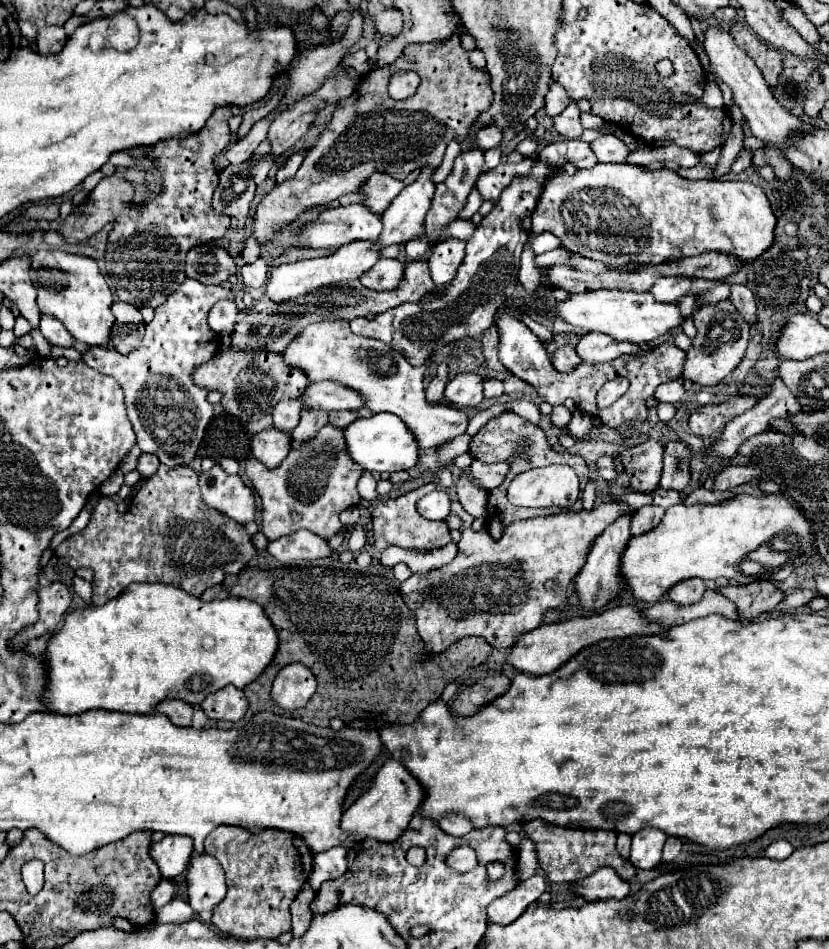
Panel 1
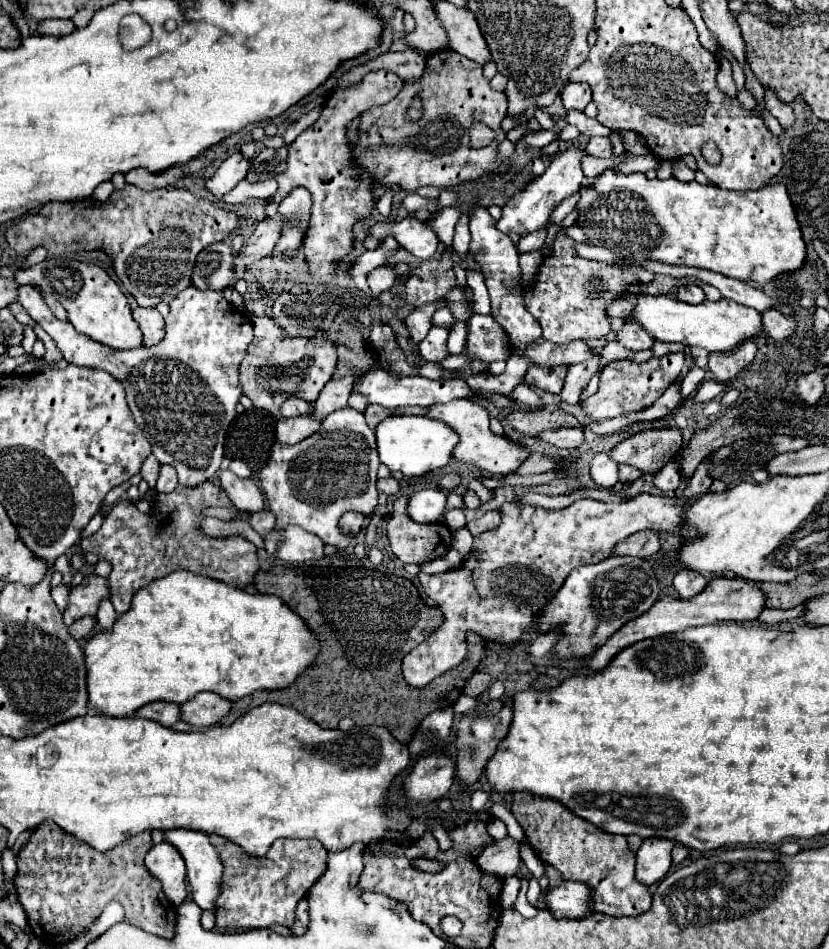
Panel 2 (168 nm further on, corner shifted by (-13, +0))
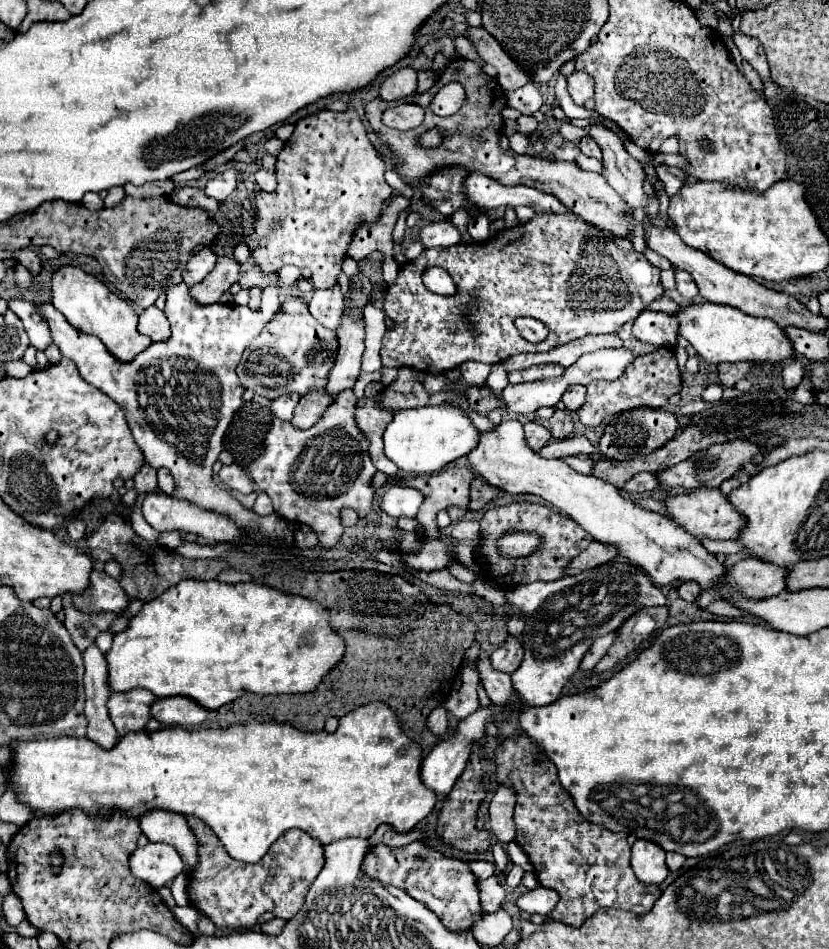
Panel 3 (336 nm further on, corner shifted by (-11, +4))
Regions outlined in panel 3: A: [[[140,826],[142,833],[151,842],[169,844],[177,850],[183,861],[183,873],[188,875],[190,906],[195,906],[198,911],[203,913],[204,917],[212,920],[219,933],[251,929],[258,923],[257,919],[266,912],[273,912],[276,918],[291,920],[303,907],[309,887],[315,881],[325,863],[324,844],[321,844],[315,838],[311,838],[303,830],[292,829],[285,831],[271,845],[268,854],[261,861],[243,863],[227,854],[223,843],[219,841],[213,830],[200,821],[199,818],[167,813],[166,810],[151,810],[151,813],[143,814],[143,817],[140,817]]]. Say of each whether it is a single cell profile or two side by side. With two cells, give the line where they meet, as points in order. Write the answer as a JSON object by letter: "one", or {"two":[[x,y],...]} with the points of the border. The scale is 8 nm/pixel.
{"A":{"two":[[186,817],[186,821],[198,841],[198,863],[187,874]]}}

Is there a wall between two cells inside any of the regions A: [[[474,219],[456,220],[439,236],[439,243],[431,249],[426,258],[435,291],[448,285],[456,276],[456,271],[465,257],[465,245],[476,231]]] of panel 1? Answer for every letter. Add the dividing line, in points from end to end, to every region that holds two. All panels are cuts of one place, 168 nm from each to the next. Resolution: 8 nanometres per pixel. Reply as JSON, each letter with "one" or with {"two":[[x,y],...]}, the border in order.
{"A":{"two":[[439,241],[448,237],[457,237],[465,241]]}}

